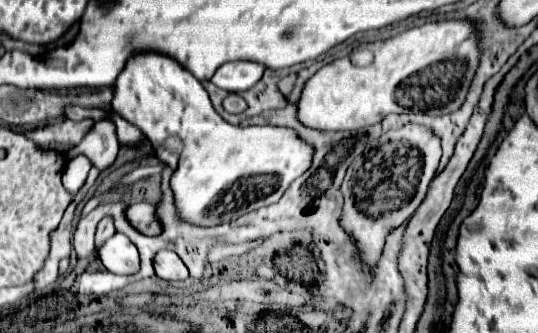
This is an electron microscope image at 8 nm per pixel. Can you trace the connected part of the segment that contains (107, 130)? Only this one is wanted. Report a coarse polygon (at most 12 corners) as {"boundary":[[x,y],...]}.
{"boundary":[[95,123],[83,141],[64,152],[66,162],[87,155],[93,167],[107,169],[119,151],[115,127]]}

